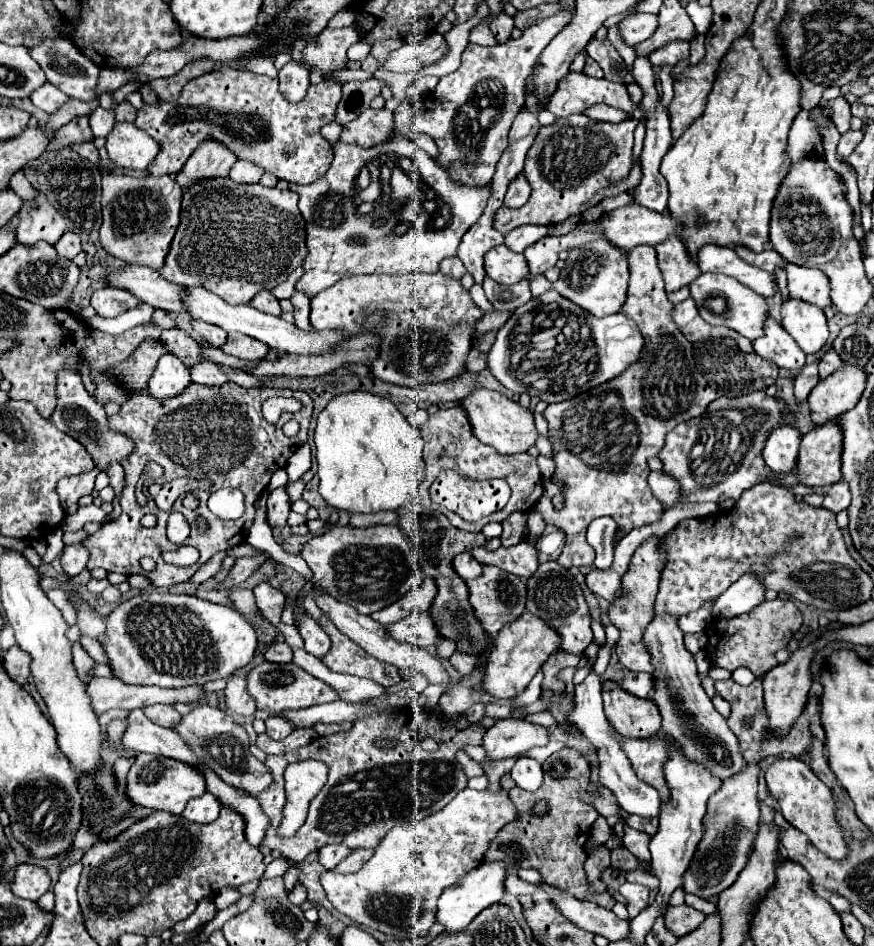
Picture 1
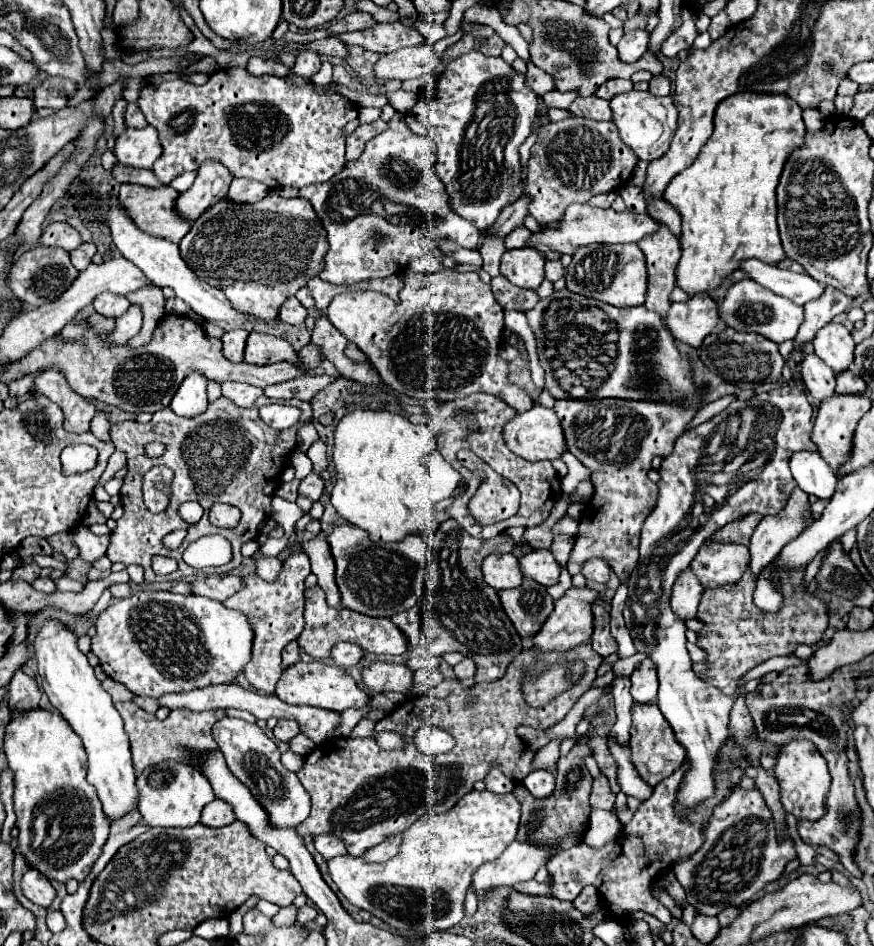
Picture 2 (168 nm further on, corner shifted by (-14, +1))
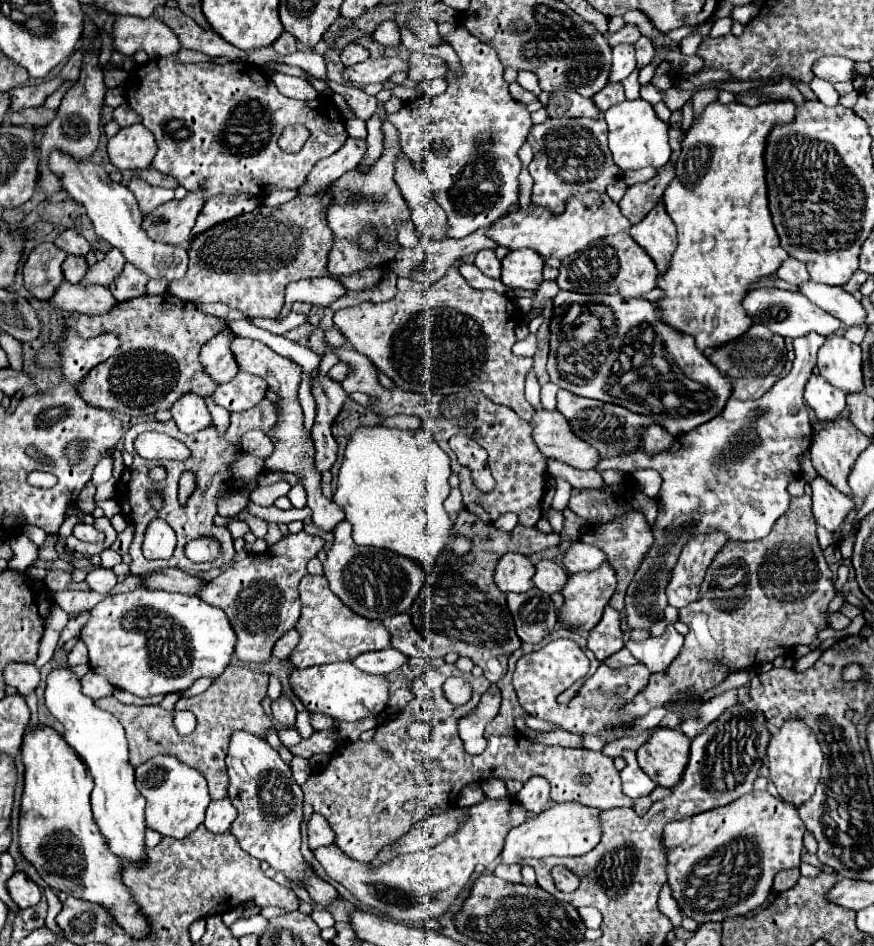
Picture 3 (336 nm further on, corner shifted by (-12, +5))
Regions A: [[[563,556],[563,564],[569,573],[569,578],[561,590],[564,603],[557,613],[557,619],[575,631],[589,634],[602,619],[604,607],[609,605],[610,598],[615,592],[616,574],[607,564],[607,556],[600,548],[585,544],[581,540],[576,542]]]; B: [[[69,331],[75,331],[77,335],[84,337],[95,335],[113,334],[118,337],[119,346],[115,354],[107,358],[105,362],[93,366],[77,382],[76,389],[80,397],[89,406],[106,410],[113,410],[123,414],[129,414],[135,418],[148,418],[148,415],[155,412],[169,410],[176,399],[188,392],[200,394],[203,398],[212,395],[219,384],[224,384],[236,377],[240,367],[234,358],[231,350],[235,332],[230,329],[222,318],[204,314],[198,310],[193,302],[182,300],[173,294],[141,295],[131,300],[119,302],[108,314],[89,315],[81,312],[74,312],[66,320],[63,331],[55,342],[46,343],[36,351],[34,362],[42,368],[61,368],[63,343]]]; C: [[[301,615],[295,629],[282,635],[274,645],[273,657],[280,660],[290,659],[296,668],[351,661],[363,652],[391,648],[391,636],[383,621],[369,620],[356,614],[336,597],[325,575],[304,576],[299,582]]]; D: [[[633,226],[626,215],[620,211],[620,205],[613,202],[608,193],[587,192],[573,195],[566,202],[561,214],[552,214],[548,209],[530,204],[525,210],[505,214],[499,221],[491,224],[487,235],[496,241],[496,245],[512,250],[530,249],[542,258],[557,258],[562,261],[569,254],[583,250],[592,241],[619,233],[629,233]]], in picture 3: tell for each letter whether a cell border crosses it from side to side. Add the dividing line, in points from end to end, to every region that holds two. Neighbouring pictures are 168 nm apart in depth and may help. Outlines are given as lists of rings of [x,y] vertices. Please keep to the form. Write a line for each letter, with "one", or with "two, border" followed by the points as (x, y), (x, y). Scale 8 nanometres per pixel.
A: two, border (606, 563), (589, 571), (578, 571), (569, 575)
B: two, border (228, 326), (217, 332), (200, 351), (203, 369), (218, 384)
C: two, border (294, 629), (297, 631), (298, 640), (288, 656), (289, 658)
D: one

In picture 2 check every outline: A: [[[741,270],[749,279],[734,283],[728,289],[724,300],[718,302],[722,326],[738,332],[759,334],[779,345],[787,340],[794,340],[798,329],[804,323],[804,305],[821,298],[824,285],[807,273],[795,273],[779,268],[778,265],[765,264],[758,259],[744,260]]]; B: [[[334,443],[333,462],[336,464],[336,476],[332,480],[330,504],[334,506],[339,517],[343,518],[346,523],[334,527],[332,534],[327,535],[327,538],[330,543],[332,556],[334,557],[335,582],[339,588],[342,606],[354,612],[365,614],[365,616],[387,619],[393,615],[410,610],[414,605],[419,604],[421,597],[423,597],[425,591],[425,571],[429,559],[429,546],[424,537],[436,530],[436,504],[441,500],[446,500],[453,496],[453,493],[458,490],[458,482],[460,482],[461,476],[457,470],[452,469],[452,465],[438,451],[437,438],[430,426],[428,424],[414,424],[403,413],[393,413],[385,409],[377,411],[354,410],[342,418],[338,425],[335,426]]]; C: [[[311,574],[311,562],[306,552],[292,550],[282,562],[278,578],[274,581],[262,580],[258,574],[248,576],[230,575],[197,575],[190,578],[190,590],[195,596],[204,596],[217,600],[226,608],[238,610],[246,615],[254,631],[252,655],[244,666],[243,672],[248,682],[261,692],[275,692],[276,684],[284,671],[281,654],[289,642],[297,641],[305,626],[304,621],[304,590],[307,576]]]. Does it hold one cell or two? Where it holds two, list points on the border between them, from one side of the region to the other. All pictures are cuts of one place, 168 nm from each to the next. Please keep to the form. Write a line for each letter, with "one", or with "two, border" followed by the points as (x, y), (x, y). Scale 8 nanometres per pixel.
A: two, border (749, 279), (751, 278), (779, 295), (803, 305)
B: two, border (346, 522), (361, 527), (373, 541), (397, 541), (415, 533), (424, 536)
C: two, border (242, 577), (239, 588), (221, 602)

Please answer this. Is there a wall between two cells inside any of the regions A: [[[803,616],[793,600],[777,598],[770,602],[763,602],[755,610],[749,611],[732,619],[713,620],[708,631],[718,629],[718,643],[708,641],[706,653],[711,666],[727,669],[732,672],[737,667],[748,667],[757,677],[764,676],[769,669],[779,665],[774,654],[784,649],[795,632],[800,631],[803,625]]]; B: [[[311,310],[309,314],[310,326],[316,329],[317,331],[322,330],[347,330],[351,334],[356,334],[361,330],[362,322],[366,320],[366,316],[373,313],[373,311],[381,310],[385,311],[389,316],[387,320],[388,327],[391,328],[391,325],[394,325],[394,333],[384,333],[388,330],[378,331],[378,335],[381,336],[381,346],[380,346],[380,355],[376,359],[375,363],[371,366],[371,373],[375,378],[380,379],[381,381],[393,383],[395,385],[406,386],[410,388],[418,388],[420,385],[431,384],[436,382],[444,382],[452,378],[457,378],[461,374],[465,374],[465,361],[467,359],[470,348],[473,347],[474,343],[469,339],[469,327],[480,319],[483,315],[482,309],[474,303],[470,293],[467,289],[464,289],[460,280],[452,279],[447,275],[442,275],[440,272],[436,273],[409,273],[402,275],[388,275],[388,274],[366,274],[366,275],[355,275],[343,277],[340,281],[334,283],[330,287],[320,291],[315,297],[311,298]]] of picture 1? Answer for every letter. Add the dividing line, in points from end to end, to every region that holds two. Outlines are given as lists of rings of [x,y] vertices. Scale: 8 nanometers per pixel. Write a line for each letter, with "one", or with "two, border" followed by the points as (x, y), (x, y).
A: one
B: one

